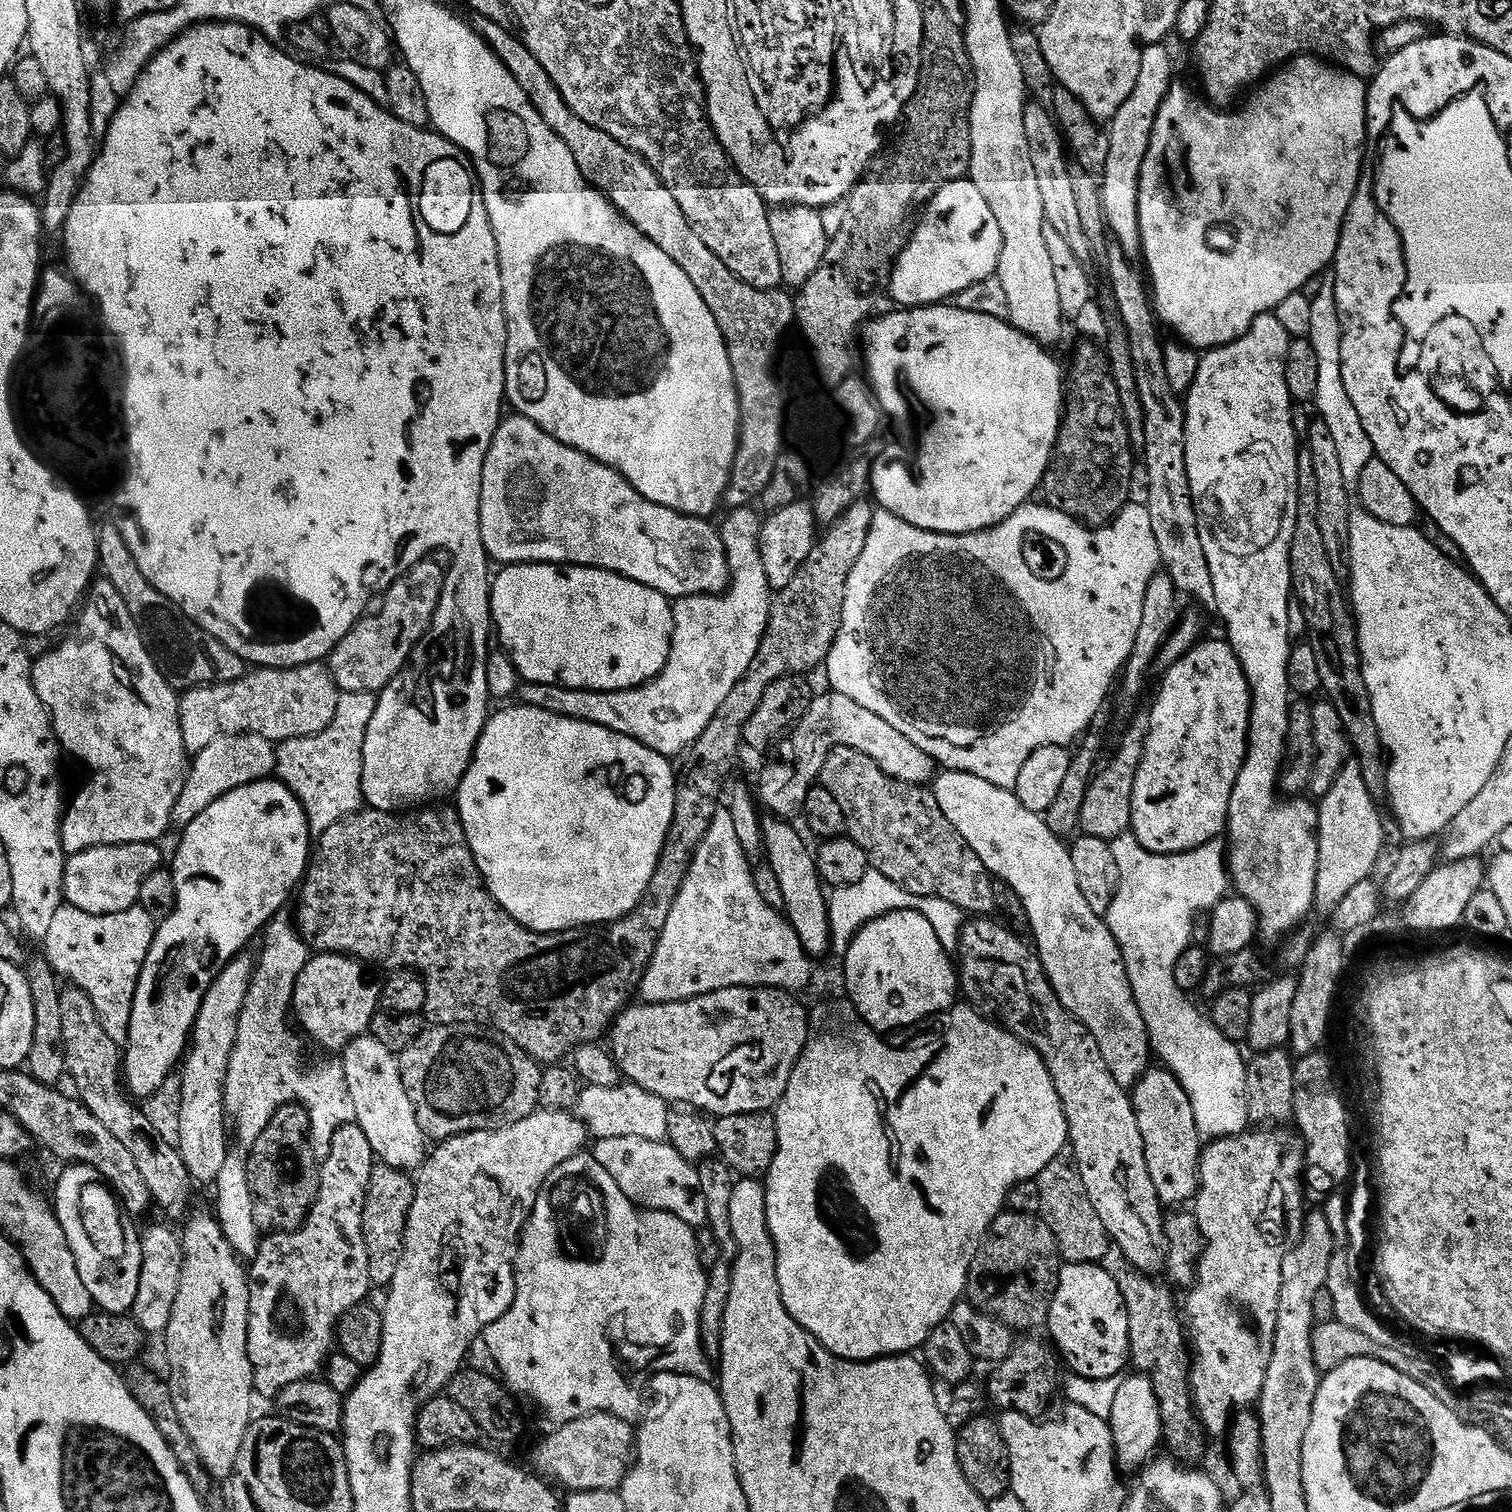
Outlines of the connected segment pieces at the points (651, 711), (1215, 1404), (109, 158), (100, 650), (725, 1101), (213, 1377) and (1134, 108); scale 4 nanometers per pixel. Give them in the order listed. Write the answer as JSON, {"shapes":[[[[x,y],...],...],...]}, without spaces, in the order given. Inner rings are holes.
{"shapes":[[[[751,507],[737,508],[731,513],[732,517],[725,522],[722,527],[722,539],[724,541],[724,558],[730,583],[727,589],[714,596],[682,596],[672,604],[672,649],[668,655],[668,661],[659,676],[655,676],[648,684],[642,685],[640,688],[631,688],[625,692],[595,692],[594,690],[574,690],[573,688],[560,688],[557,684],[530,684],[521,683],[518,689],[518,700],[521,705],[529,708],[541,708],[547,712],[558,714],[562,718],[570,718],[578,722],[590,722],[594,726],[606,726],[606,730],[614,730],[618,734],[626,734],[626,738],[634,738],[634,742],[642,742],[642,746],[646,746],[650,750],[654,750],[658,754],[669,758],[679,757],[681,754],[687,753],[692,747],[693,742],[700,737],[702,730],[706,730],[706,726],[710,724],[710,718],[714,718],[714,714],[718,712],[718,706],[722,706],[722,702],[726,700],[726,694],[730,694],[730,690],[744,677],[746,670],[750,668],[750,662],[754,662],[754,654],[758,654],[758,646],[764,637],[764,631],[768,625],[768,612],[772,608],[770,599],[770,589],[768,579],[762,570],[760,562],[760,526],[761,517],[756,517],[752,513]]],[[[1245,1130],[1239,1136],[1227,1136],[1221,1140],[1211,1141],[1200,1153],[1200,1178],[1194,1205],[1194,1219],[1200,1228],[1202,1251],[1200,1262],[1196,1265],[1196,1283],[1187,1289],[1188,1301],[1182,1304],[1182,1320],[1186,1325],[1186,1336],[1190,1341],[1190,1393],[1194,1415],[1203,1431],[1209,1437],[1223,1437],[1230,1427],[1230,1421],[1237,1410],[1247,1409],[1255,1405],[1262,1394],[1262,1386],[1266,1378],[1266,1370],[1270,1366],[1270,1354],[1274,1346],[1274,1330],[1276,1329],[1276,1310],[1280,1297],[1280,1279],[1282,1278],[1282,1262],[1288,1249],[1294,1243],[1294,1233],[1304,1227],[1306,1207],[1304,1196],[1296,1185],[1296,1172],[1306,1168],[1306,1157],[1301,1141],[1288,1130]]],[[[205,22],[205,23],[203,23],[203,24],[194,24],[194,25],[192,25],[192,27],[190,27],[190,28],[186,28],[186,29],[184,29],[184,31],[183,31],[183,32],[181,32],[181,33],[180,33],[180,35],[179,35],[179,36],[177,36],[177,37],[176,37],[176,39],[174,39],[174,40],[171,40],[171,41],[170,41],[170,42],[169,42],[169,43],[168,43],[168,44],[167,44],[167,46],[165,46],[165,48],[162,48],[162,49],[160,49],[160,51],[159,51],[159,52],[157,52],[157,53],[156,53],[156,55],[155,55],[155,56],[153,56],[153,57],[152,57],[152,59],[151,59],[151,60],[149,60],[149,62],[148,62],[148,64],[147,64],[147,65],[146,65],[146,67],[145,67],[145,68],[144,68],[144,69],[142,69],[142,71],[141,71],[141,72],[140,72],[140,76],[139,76],[139,77],[138,77],[138,79],[137,79],[137,80],[136,80],[136,83],[135,83],[135,84],[133,84],[133,86],[132,86],[132,88],[131,88],[131,90],[130,90],[130,91],[129,91],[129,92],[128,92],[128,95],[127,95],[127,96],[125,96],[125,97],[123,97],[123,100],[122,100],[122,103],[121,103],[121,104],[120,104],[120,105],[119,105],[119,108],[118,108],[118,110],[117,110],[117,112],[116,112],[116,113],[115,113],[115,114],[114,114],[114,116],[113,116],[113,120],[112,120],[112,121],[111,121],[111,122],[110,122],[110,123],[109,123],[109,124],[107,124],[107,125],[106,125],[106,131],[105,131],[105,132],[108,132],[108,133],[106,133],[106,134],[105,134],[105,136],[104,136],[104,145],[103,145],[103,144],[102,144],[102,143],[101,143],[101,144],[100,144],[100,145],[99,145],[99,148],[98,148],[98,151],[97,151],[97,153],[96,153],[96,155],[95,155],[95,159],[94,159],[94,160],[93,160],[93,162],[92,162],[92,164],[91,164],[91,165],[90,165],[90,166],[89,166],[89,167],[88,167],[88,174],[87,174],[87,176],[85,176],[85,178],[84,178],[84,183],[83,183],[83,184],[81,184],[81,186],[80,186],[80,191],[79,191],[79,192],[77,192],[77,193],[76,193],[76,197],[75,197],[75,198],[74,198],[74,202],[73,202],[73,203],[72,203],[72,205],[71,205],[71,206],[70,206],[70,214],[69,214],[69,215],[68,215],[68,217],[67,217],[67,218],[66,218],[66,222],[65,222],[65,223],[64,223],[64,227],[63,227],[63,228],[64,228],[64,229],[66,229],[66,230],[67,230],[67,232],[68,232],[68,252],[69,252],[69,256],[70,256],[70,257],[71,257],[71,262],[72,262],[72,268],[75,268],[75,271],[76,271],[76,275],[78,275],[78,276],[80,276],[80,280],[83,280],[83,282],[84,282],[84,284],[87,284],[87,286],[88,286],[88,288],[90,288],[90,289],[91,289],[91,290],[92,290],[92,292],[95,292],[95,293],[96,293],[96,296],[98,296],[98,297],[99,297],[99,298],[100,298],[100,302],[101,302],[101,304],[102,304],[102,305],[104,305],[104,313],[105,313],[105,316],[107,316],[107,317],[108,317],[108,324],[111,324],[111,328],[113,328],[113,329],[115,329],[115,332],[116,332],[116,336],[119,336],[119,337],[120,337],[120,340],[121,340],[121,341],[123,341],[123,346],[124,346],[124,356],[125,356],[125,357],[127,357],[127,377],[128,377],[128,424],[132,424],[132,477],[131,477],[131,478],[129,478],[129,479],[123,479],[123,482],[122,482],[122,492],[123,492],[123,488],[124,488],[124,496],[125,496],[125,498],[126,498],[126,499],[128,499],[128,508],[129,508],[129,510],[130,510],[130,511],[132,511],[132,512],[133,512],[133,514],[134,514],[134,515],[136,515],[136,524],[137,524],[137,526],[138,526],[138,527],[140,527],[140,532],[141,532],[141,534],[142,534],[142,535],[144,535],[144,540],[132,540],[132,539],[129,539],[129,540],[128,540],[128,541],[127,541],[127,546],[128,546],[128,553],[129,553],[129,554],[131,554],[131,556],[132,556],[132,557],[133,557],[133,558],[134,558],[134,562],[135,562],[135,563],[136,563],[136,565],[137,565],[137,566],[138,566],[138,570],[139,570],[139,571],[140,571],[140,572],[141,572],[141,573],[142,573],[142,574],[143,574],[143,575],[144,575],[144,577],[145,577],[145,578],[146,578],[146,582],[150,582],[150,586],[154,586],[154,590],[158,590],[158,594],[162,594],[162,595],[163,595],[163,596],[165,596],[165,598],[166,598],[166,599],[168,599],[168,600],[169,600],[169,601],[170,601],[170,602],[171,602],[171,603],[172,603],[172,605],[173,605],[173,606],[174,606],[174,607],[175,607],[175,608],[176,608],[176,610],[177,610],[177,612],[179,612],[179,613],[180,613],[180,615],[181,615],[181,616],[183,616],[183,617],[184,617],[184,619],[185,619],[185,620],[190,620],[190,621],[192,621],[192,623],[194,623],[194,624],[196,624],[196,625],[198,625],[198,627],[199,627],[199,628],[200,628],[200,629],[202,629],[202,630],[203,630],[203,631],[204,631],[204,632],[205,632],[205,634],[207,634],[207,635],[208,635],[208,637],[210,637],[210,638],[211,638],[211,639],[214,639],[214,640],[217,640],[217,642],[218,642],[218,643],[219,643],[219,644],[221,644],[221,645],[222,645],[222,646],[226,646],[226,647],[227,647],[227,648],[229,648],[229,649],[230,649],[230,651],[232,651],[232,652],[233,652],[233,653],[234,653],[234,654],[238,654],[238,658],[242,658],[242,659],[243,659],[243,660],[244,660],[244,662],[245,662],[245,665],[248,665],[248,666],[255,666],[255,667],[256,667],[256,668],[300,668],[300,667],[301,667],[301,666],[302,666],[302,665],[304,665],[304,664],[319,664],[319,663],[321,663],[321,661],[323,661],[323,660],[324,660],[324,659],[325,659],[325,658],[327,658],[327,657],[328,657],[328,655],[330,655],[330,653],[331,653],[331,652],[332,652],[332,651],[334,651],[334,650],[335,650],[335,648],[336,648],[336,647],[337,647],[337,646],[338,646],[338,642],[342,642],[342,638],[346,638],[346,634],[347,634],[347,633],[348,633],[348,632],[349,632],[349,631],[350,631],[350,629],[352,629],[352,628],[353,628],[353,626],[354,626],[354,625],[355,625],[355,624],[357,624],[357,622],[359,622],[359,620],[361,620],[361,619],[362,619],[362,617],[363,617],[363,616],[364,616],[364,612],[363,612],[363,607],[364,607],[364,606],[366,606],[366,602],[367,602],[367,600],[368,600],[368,599],[369,599],[369,598],[371,598],[371,596],[372,596],[372,595],[374,595],[374,594],[376,594],[376,593],[383,593],[383,592],[384,592],[384,591],[385,591],[385,590],[386,590],[386,589],[388,589],[388,588],[389,588],[389,587],[390,587],[390,585],[391,585],[391,584],[393,584],[393,582],[395,582],[395,581],[396,581],[396,579],[397,579],[397,578],[399,578],[399,576],[400,576],[400,575],[402,575],[402,573],[403,573],[403,572],[408,572],[408,571],[409,571],[409,570],[411,570],[411,568],[412,568],[412,567],[413,567],[413,566],[414,566],[414,565],[415,565],[415,564],[419,564],[419,563],[420,563],[420,561],[421,561],[421,560],[423,560],[423,559],[425,559],[425,557],[427,557],[427,555],[428,555],[428,552],[430,552],[430,551],[432,551],[432,550],[438,550],[438,549],[439,549],[439,548],[441,548],[441,549],[442,549],[442,550],[446,550],[446,551],[448,551],[448,552],[449,552],[449,553],[450,553],[450,555],[452,555],[452,564],[451,564],[451,567],[450,567],[450,568],[449,568],[449,570],[447,570],[447,572],[446,572],[446,575],[445,575],[445,577],[444,577],[444,585],[443,585],[443,586],[442,586],[442,594],[441,594],[441,595],[440,595],[440,597],[439,597],[439,598],[438,598],[438,606],[437,606],[437,607],[436,607],[436,613],[435,613],[435,614],[434,614],[434,618],[433,618],[433,619],[432,619],[432,621],[431,621],[431,622],[430,622],[430,626],[429,626],[429,627],[428,627],[428,633],[426,633],[426,634],[425,634],[425,636],[423,636],[423,637],[422,637],[422,639],[421,639],[421,640],[419,640],[419,642],[417,642],[417,644],[416,644],[416,649],[414,649],[414,651],[413,651],[413,652],[412,652],[412,656],[411,656],[411,657],[410,657],[410,659],[409,659],[409,660],[408,660],[408,663],[407,663],[407,664],[405,664],[405,665],[404,665],[404,669],[403,669],[403,670],[401,670],[401,672],[399,672],[399,674],[398,674],[398,675],[397,675],[397,676],[395,676],[395,677],[394,677],[394,679],[392,679],[392,680],[391,680],[391,682],[390,682],[390,683],[389,683],[389,684],[388,684],[388,685],[386,685],[386,686],[385,686],[385,688],[383,688],[383,689],[382,689],[382,691],[380,691],[380,693],[378,693],[378,695],[377,695],[377,697],[376,697],[376,709],[375,709],[375,710],[374,710],[374,714],[373,714],[373,715],[372,715],[372,717],[371,717],[371,718],[370,718],[370,722],[369,722],[369,725],[368,725],[368,726],[366,726],[366,732],[365,732],[365,738],[364,738],[364,769],[363,769],[363,770],[362,770],[362,780],[361,780],[361,786],[360,786],[360,790],[361,790],[361,792],[362,792],[362,794],[363,794],[363,795],[364,795],[364,803],[365,803],[365,805],[367,805],[367,807],[368,807],[368,808],[369,808],[369,809],[372,809],[372,810],[375,810],[375,811],[378,811],[378,812],[391,812],[391,813],[393,813],[393,814],[400,814],[400,813],[403,813],[403,812],[404,812],[404,811],[405,811],[405,810],[416,810],[416,809],[419,809],[419,808],[420,808],[420,807],[421,807],[421,806],[428,806],[428,805],[431,805],[431,804],[428,804],[428,803],[430,803],[430,802],[431,802],[431,800],[444,800],[444,799],[446,799],[446,798],[447,798],[447,796],[448,796],[448,795],[449,795],[449,796],[448,796],[448,799],[449,799],[449,797],[451,797],[451,796],[452,796],[452,795],[453,795],[453,793],[455,793],[455,792],[456,792],[456,791],[457,791],[457,789],[459,789],[459,786],[460,786],[460,783],[461,783],[461,782],[462,782],[462,778],[463,778],[463,777],[464,777],[464,775],[465,775],[465,774],[466,774],[466,770],[467,770],[467,769],[468,769],[468,767],[469,767],[469,766],[470,766],[470,762],[471,762],[471,761],[472,761],[472,756],[473,756],[473,755],[474,755],[474,753],[475,753],[475,752],[476,752],[476,743],[477,743],[477,742],[478,742],[478,738],[479,738],[479,737],[480,737],[480,735],[481,735],[481,734],[482,734],[482,730],[483,730],[483,729],[484,729],[484,724],[485,724],[485,722],[486,722],[486,721],[487,721],[487,720],[488,720],[488,717],[489,717],[489,715],[490,715],[490,707],[489,707],[489,708],[488,708],[488,704],[489,704],[489,705],[490,705],[490,700],[489,700],[489,697],[488,697],[488,687],[487,687],[487,686],[486,686],[486,666],[487,666],[487,665],[488,665],[488,661],[487,661],[487,659],[485,659],[485,657],[484,657],[484,656],[483,656],[483,655],[482,655],[482,656],[481,656],[481,657],[480,657],[480,656],[475,656],[475,654],[474,654],[474,653],[472,653],[472,610],[477,610],[477,612],[478,612],[478,613],[480,613],[480,614],[482,614],[482,613],[484,613],[484,615],[485,615],[485,614],[486,614],[486,613],[487,613],[487,612],[488,612],[488,611],[489,611],[489,608],[490,608],[490,572],[489,572],[489,576],[488,576],[488,564],[489,564],[489,565],[490,565],[490,557],[489,557],[489,555],[488,555],[488,552],[487,552],[487,551],[486,551],[486,549],[485,549],[485,548],[484,548],[484,543],[483,543],[483,542],[482,542],[482,530],[481,530],[481,529],[480,529],[480,479],[481,479],[481,478],[482,478],[482,466],[483,466],[483,465],[484,465],[484,459],[485,459],[485,458],[486,458],[486,454],[487,454],[487,453],[488,453],[488,451],[489,451],[489,450],[490,450],[490,442],[494,442],[494,434],[495,434],[495,433],[496,433],[496,431],[497,431],[497,430],[498,430],[498,426],[499,426],[499,425],[500,425],[500,421],[501,421],[501,419],[502,419],[502,413],[500,413],[500,407],[502,407],[502,406],[503,406],[503,407],[505,407],[505,404],[506,404],[506,397],[505,397],[505,395],[504,395],[504,348],[505,348],[505,346],[507,346],[507,344],[508,344],[508,333],[507,333],[507,331],[506,331],[506,325],[505,325],[505,323],[504,323],[504,295],[503,295],[503,294],[502,294],[502,274],[501,274],[501,273],[500,273],[500,263],[499,263],[499,262],[498,262],[498,246],[497,246],[497,245],[496,245],[496,239],[495,239],[495,238],[494,238],[494,230],[493,230],[493,229],[492,229],[492,227],[491,227],[491,226],[490,226],[490,222],[489,222],[489,221],[488,221],[488,215],[487,215],[487,214],[486,214],[486,206],[485,206],[485,205],[484,205],[484,197],[483,197],[483,196],[481,196],[481,195],[480,195],[480,193],[479,193],[479,191],[478,191],[478,184],[477,184],[477,181],[476,181],[476,180],[475,180],[475,179],[474,179],[474,173],[473,173],[473,171],[472,171],[472,169],[471,169],[471,167],[470,167],[470,164],[469,164],[469,161],[468,161],[468,160],[467,160],[467,159],[466,159],[466,157],[465,157],[465,155],[464,155],[464,153],[463,153],[463,152],[461,152],[461,151],[460,151],[460,148],[459,148],[459,147],[458,147],[458,145],[456,145],[456,144],[452,144],[452,143],[450,143],[450,142],[449,142],[449,141],[448,141],[448,140],[447,140],[447,138],[445,138],[445,137],[444,137],[444,136],[442,136],[442,135],[440,135],[440,133],[439,133],[439,132],[437,132],[437,131],[435,131],[435,130],[429,130],[429,129],[428,129],[428,128],[415,128],[415,127],[414,127],[414,126],[410,126],[410,125],[409,125],[409,124],[407,124],[407,123],[406,123],[406,122],[398,122],[398,118],[394,118],[394,117],[393,117],[393,116],[392,116],[392,113],[391,113],[391,112],[389,112],[389,111],[388,111],[388,109],[387,109],[387,107],[384,107],[384,106],[381,106],[381,105],[379,105],[379,104],[377,104],[377,103],[376,103],[376,102],[375,102],[375,101],[373,101],[373,100],[371,100],[371,98],[370,98],[370,97],[368,97],[368,96],[367,96],[367,95],[366,95],[366,94],[364,94],[364,93],[363,93],[363,92],[362,92],[362,90],[358,90],[358,89],[356,89],[356,88],[355,88],[355,87],[354,87],[354,86],[352,86],[352,85],[351,85],[351,84],[350,84],[350,82],[348,82],[348,81],[344,81],[344,80],[343,80],[343,78],[342,78],[342,77],[338,77],[338,76],[336,76],[336,75],[335,75],[335,74],[334,74],[334,73],[332,73],[332,72],[331,72],[331,70],[329,70],[329,69],[328,69],[328,68],[327,68],[327,67],[324,67],[324,66],[317,66],[317,65],[316,65],[316,64],[315,64],[315,63],[312,63],[312,62],[305,62],[305,61],[304,61],[304,60],[303,60],[303,59],[300,59],[300,58],[297,58],[297,57],[296,57],[296,56],[295,56],[295,55],[292,55],[292,54],[289,54],[289,53],[288,53],[288,52],[287,52],[287,51],[285,51],[285,52],[286,52],[286,53],[284,53],[284,52],[283,52],[283,50],[282,50],[282,49],[280,49],[280,48],[276,48],[276,47],[280,47],[280,46],[277,46],[277,45],[276,45],[276,44],[275,44],[275,43],[273,43],[273,41],[271,41],[271,40],[269,40],[269,39],[268,39],[268,37],[267,37],[267,36],[265,36],[265,35],[263,35],[263,34],[261,34],[261,33],[259,33],[259,32],[257,32],[257,31],[256,31],[256,29],[255,29],[255,28],[250,28],[250,27],[248,27],[248,25],[247,25],[247,24],[234,24],[234,23],[231,23],[231,22]]],[[[100,578],[87,589],[86,599],[83,601],[80,612],[80,625],[69,634],[65,640],[61,639],[51,652],[39,657],[32,665],[32,685],[42,702],[42,706],[52,717],[52,731],[63,751],[68,752],[76,760],[81,760],[88,767],[88,781],[80,788],[80,793],[76,797],[71,797],[66,811],[62,817],[60,826],[60,846],[65,853],[71,854],[90,850],[98,846],[114,846],[115,844],[151,844],[159,841],[160,835],[172,824],[172,815],[174,806],[178,802],[178,794],[182,794],[182,786],[186,769],[190,764],[190,754],[184,748],[184,739],[182,738],[182,726],[180,725],[180,701],[175,688],[164,681],[158,666],[153,662],[152,657],[148,655],[148,647],[142,642],[140,631],[136,629],[135,624],[125,622],[119,624],[116,621],[116,615],[125,611],[124,604],[120,600],[118,590],[109,580]]],[[[727,988],[726,990],[714,990],[710,994],[695,996],[692,1000],[679,1000],[669,1004],[636,1002],[617,1015],[610,1029],[610,1037],[612,1036],[610,1055],[619,1068],[621,1077],[627,1083],[634,1084],[636,1087],[649,1092],[669,1106],[701,1108],[701,1110],[696,1110],[701,1113],[709,1112],[712,1118],[733,1116],[734,1114],[754,1114],[755,1112],[768,1114],[775,1109],[784,1096],[786,1086],[790,1082],[790,1074],[794,1070],[798,1058],[804,1052],[804,1047],[808,1041],[808,1012],[796,1000],[799,999],[793,998],[787,992],[781,992],[779,988]]],[[[215,1215],[194,1216],[183,1225],[182,1278],[178,1286],[178,1298],[174,1298],[174,1314],[170,1314],[168,1329],[162,1334],[162,1340],[164,1352],[168,1355],[166,1379],[174,1394],[178,1418],[182,1426],[186,1426],[186,1434],[190,1434],[190,1442],[209,1477],[219,1482],[231,1477],[238,1462],[238,1450],[242,1450],[242,1442],[254,1419],[252,1396],[254,1397],[256,1387],[248,1353],[250,1290],[245,1265],[230,1246],[230,1242],[226,1242]]],[[[1163,43],[1145,47],[1138,70],[1138,82],[1134,82],[1134,94],[1122,102],[1122,110],[1110,121],[1107,129],[1110,154],[1106,154],[1106,166],[1099,181],[1104,222],[1111,239],[1122,246],[1129,261],[1141,259],[1140,223],[1138,222],[1138,194],[1140,193],[1140,171],[1142,162],[1150,150],[1150,138],[1154,122],[1166,94],[1172,88],[1172,56]]]]}

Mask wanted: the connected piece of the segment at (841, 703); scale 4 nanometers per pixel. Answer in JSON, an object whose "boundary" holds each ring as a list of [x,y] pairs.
{"boundary":[[[831,690],[825,692],[825,696],[817,695],[809,703],[808,711],[804,713],[804,717],[801,718],[794,729],[796,745],[792,748],[792,756],[796,761],[793,762],[792,768],[786,769],[781,776],[778,769],[768,768],[760,776],[758,800],[761,805],[764,803],[772,811],[769,813],[773,817],[796,818],[803,813],[806,794],[819,781],[820,771],[826,762],[826,758],[836,748],[849,748],[850,750],[856,750],[858,754],[864,754],[866,758],[873,760],[887,776],[894,778],[898,782],[921,786],[928,786],[933,783],[934,777],[938,772],[938,765],[935,760],[930,758],[930,754],[926,754],[924,750],[918,750],[918,746],[914,746],[914,742],[910,742],[910,738],[906,738],[906,734],[898,734],[898,730],[894,730],[894,726],[890,726],[890,722],[882,722],[882,718],[878,718],[878,714],[870,714],[870,710],[866,710],[863,706],[858,706],[858,702],[846,698],[846,694],[838,694]]]}

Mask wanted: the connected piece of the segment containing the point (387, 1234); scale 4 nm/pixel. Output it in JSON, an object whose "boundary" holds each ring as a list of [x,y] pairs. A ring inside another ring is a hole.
{"boundary":[[[377,1163],[372,1169],[370,1182],[372,1184],[368,1188],[368,1197],[364,1203],[364,1245],[370,1262],[370,1278],[377,1285],[384,1286],[392,1279],[388,1252],[398,1254],[404,1245],[406,1218],[410,1214],[410,1206],[414,1206],[416,1185],[409,1173],[381,1163]]]}

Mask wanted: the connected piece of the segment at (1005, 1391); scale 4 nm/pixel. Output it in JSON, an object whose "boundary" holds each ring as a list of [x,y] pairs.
{"boundary":[[[1024,1338],[1024,1340],[1015,1345],[1012,1349],[1012,1355],[1007,1356],[1004,1360],[999,1361],[998,1366],[988,1376],[988,1386],[986,1385],[986,1396],[992,1404],[999,1410],[1011,1410],[1022,1414],[1023,1416],[1030,1416],[1033,1418],[1040,1418],[1045,1415],[1044,1412],[1048,1408],[1048,1399],[1052,1396],[1052,1391],[1057,1391],[1058,1380],[1056,1384],[1056,1364],[1058,1365],[1057,1357],[1054,1355],[1053,1349],[1047,1343],[1043,1344],[1040,1340],[1028,1340],[1032,1338]]]}

